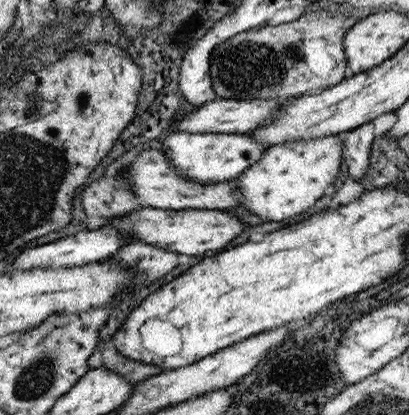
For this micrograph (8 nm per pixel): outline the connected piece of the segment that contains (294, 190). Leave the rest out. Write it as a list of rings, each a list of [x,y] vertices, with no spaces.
[[[341,131],[308,141],[278,143],[264,151],[261,159],[236,179],[240,202],[238,207],[265,219],[265,223],[291,219],[313,207],[315,201],[325,195],[325,190],[333,186],[338,177],[343,159],[342,140],[347,132]]]

